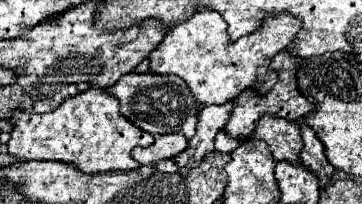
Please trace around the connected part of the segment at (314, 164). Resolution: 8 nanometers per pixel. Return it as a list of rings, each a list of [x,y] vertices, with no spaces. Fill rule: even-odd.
[[[301,123],[299,127],[301,127],[301,137],[303,137],[303,149],[299,153],[301,163],[307,169],[311,169],[319,177],[321,187],[325,187],[329,183],[335,167],[327,161],[327,157],[323,153],[323,143],[319,141],[317,133],[309,125],[305,125],[305,123]]]

